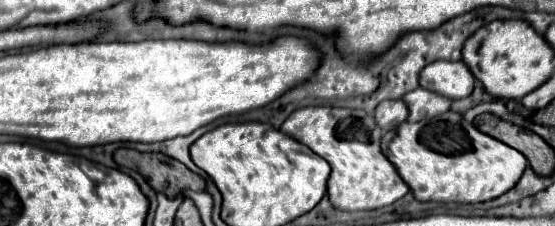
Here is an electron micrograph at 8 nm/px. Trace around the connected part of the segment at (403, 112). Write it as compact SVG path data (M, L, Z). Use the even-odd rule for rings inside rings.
M401 99L395 101L383 101L377 109L375 109L375 121L383 131L391 131L397 129L397 125L401 125L403 121L407 121L409 117L409 109Z

